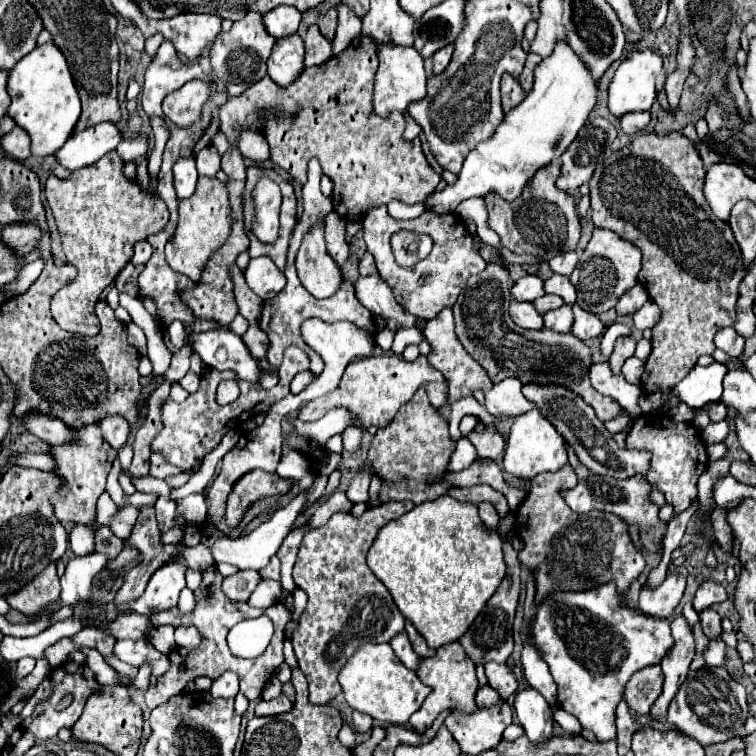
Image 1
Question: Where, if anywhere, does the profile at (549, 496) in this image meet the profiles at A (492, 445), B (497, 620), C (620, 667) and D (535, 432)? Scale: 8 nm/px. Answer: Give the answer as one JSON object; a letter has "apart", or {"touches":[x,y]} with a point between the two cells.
{"A":"apart","B":{"touches":[520,560]},"C":{"touches":[585,590]},"D":{"touches":[549,471]}}

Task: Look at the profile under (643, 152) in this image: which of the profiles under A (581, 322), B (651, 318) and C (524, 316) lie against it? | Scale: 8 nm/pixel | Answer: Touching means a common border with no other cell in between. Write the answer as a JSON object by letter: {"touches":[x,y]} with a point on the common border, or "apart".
{"A":"apart","B":{"touches":[660,310]},"C":"apart"}

